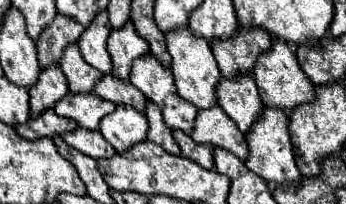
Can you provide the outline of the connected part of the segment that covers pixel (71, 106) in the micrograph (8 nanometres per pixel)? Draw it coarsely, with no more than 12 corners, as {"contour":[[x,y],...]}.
{"contour":[[71,94],[53,106],[59,116],[99,130],[115,110],[97,94]]}

